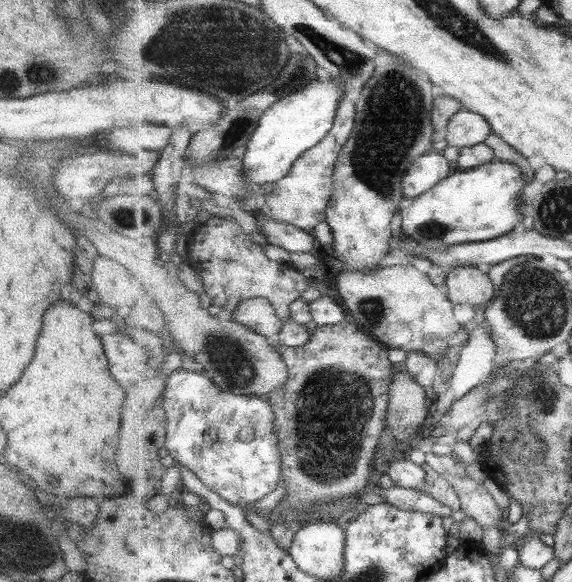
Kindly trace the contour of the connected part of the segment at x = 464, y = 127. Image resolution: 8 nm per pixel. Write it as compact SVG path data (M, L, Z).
M462 109L452 117L448 130L448 146L459 150L480 145L494 133L484 116L468 109Z

